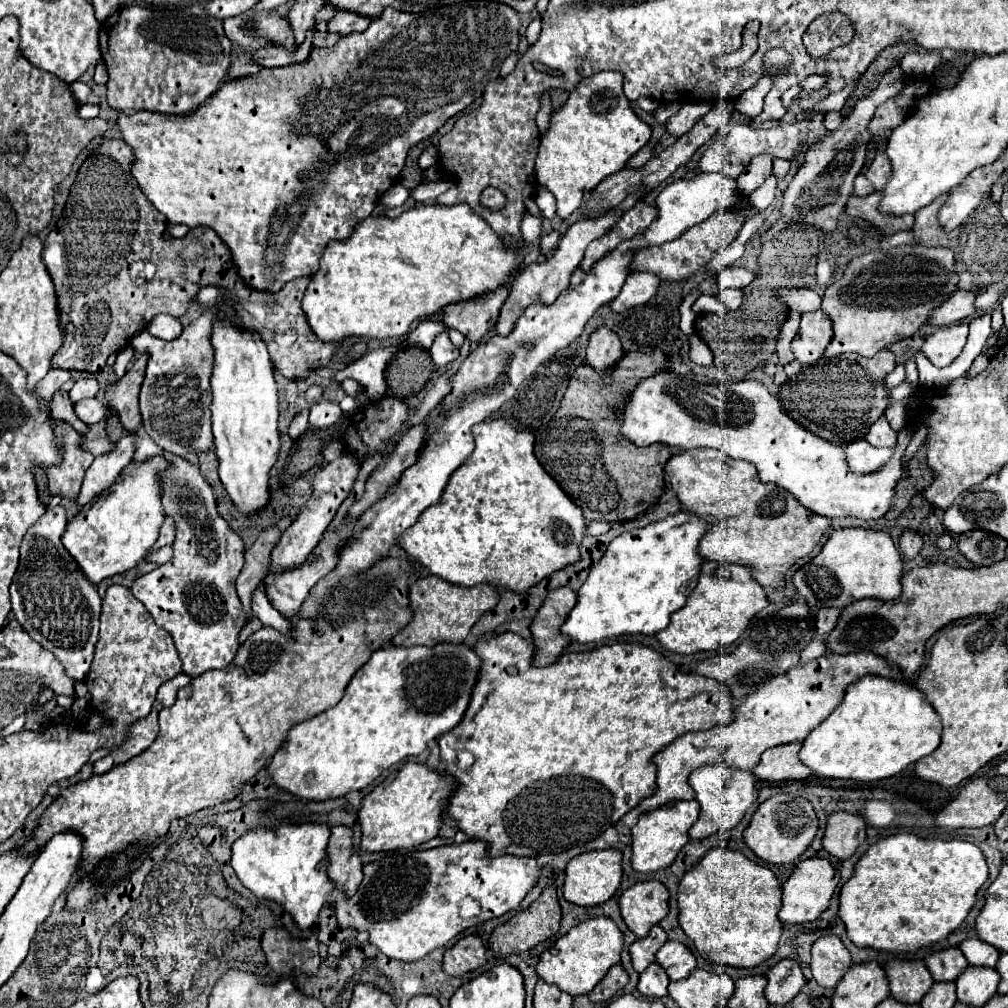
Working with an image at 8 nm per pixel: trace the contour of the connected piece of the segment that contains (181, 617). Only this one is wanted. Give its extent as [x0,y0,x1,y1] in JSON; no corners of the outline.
[130,431,246,677]

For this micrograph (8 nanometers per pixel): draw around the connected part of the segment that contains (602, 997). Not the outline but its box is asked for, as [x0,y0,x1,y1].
[588,963,628,1003]

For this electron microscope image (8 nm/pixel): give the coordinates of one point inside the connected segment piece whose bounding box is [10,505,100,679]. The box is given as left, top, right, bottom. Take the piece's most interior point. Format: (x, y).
(58, 607)

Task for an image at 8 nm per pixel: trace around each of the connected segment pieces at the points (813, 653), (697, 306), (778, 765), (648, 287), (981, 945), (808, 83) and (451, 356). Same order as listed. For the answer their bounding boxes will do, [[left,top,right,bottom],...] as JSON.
[[802,639,826,661],[692,295,728,315],[752,743,812,781],[610,271,660,311],[960,937,1000,967],[801,74,825,92],[430,331,458,367]]

